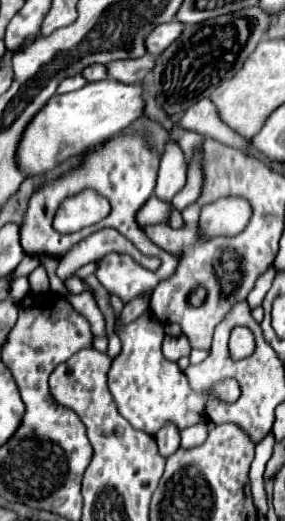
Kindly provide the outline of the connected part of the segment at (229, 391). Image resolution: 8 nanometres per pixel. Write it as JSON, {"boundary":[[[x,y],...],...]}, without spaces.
{"boundary":[[[229,379],[229,381],[215,385],[215,393],[225,401],[235,401],[239,397],[239,385],[233,379]]]}

